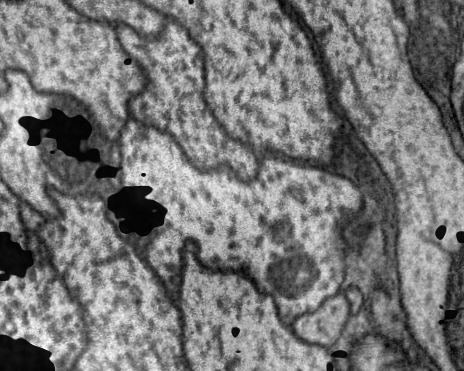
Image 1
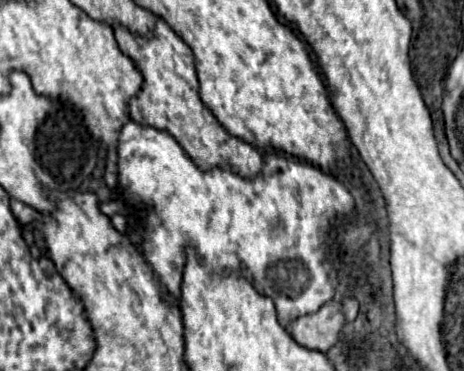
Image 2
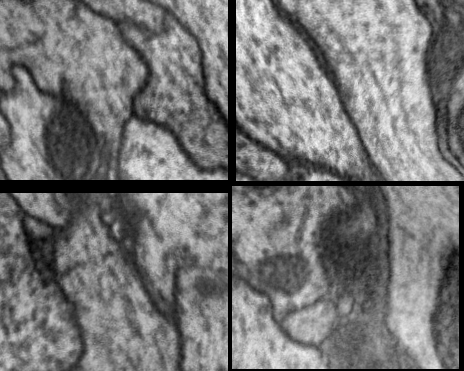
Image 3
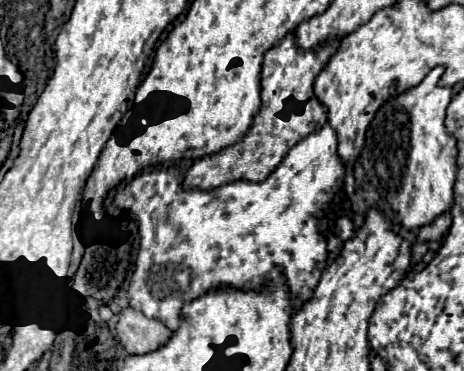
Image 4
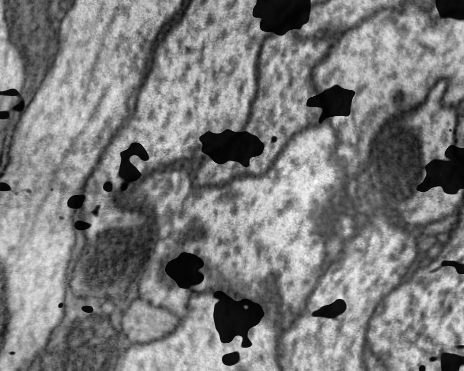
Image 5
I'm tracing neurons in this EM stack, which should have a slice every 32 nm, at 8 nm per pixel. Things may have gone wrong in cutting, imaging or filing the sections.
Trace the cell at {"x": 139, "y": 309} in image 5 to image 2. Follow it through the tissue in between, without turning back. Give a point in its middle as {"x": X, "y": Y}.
{"x": 319, "y": 333}

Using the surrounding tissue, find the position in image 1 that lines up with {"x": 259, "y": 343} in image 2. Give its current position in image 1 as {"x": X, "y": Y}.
{"x": 258, "y": 340}

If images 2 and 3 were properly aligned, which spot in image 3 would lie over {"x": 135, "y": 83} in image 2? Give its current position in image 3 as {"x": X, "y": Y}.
{"x": 139, "y": 75}

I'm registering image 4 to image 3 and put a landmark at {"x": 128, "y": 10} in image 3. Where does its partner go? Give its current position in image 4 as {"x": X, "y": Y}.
{"x": 334, "y": 23}

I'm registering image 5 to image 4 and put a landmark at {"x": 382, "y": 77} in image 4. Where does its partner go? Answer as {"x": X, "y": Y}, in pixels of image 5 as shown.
{"x": 386, "y": 85}

